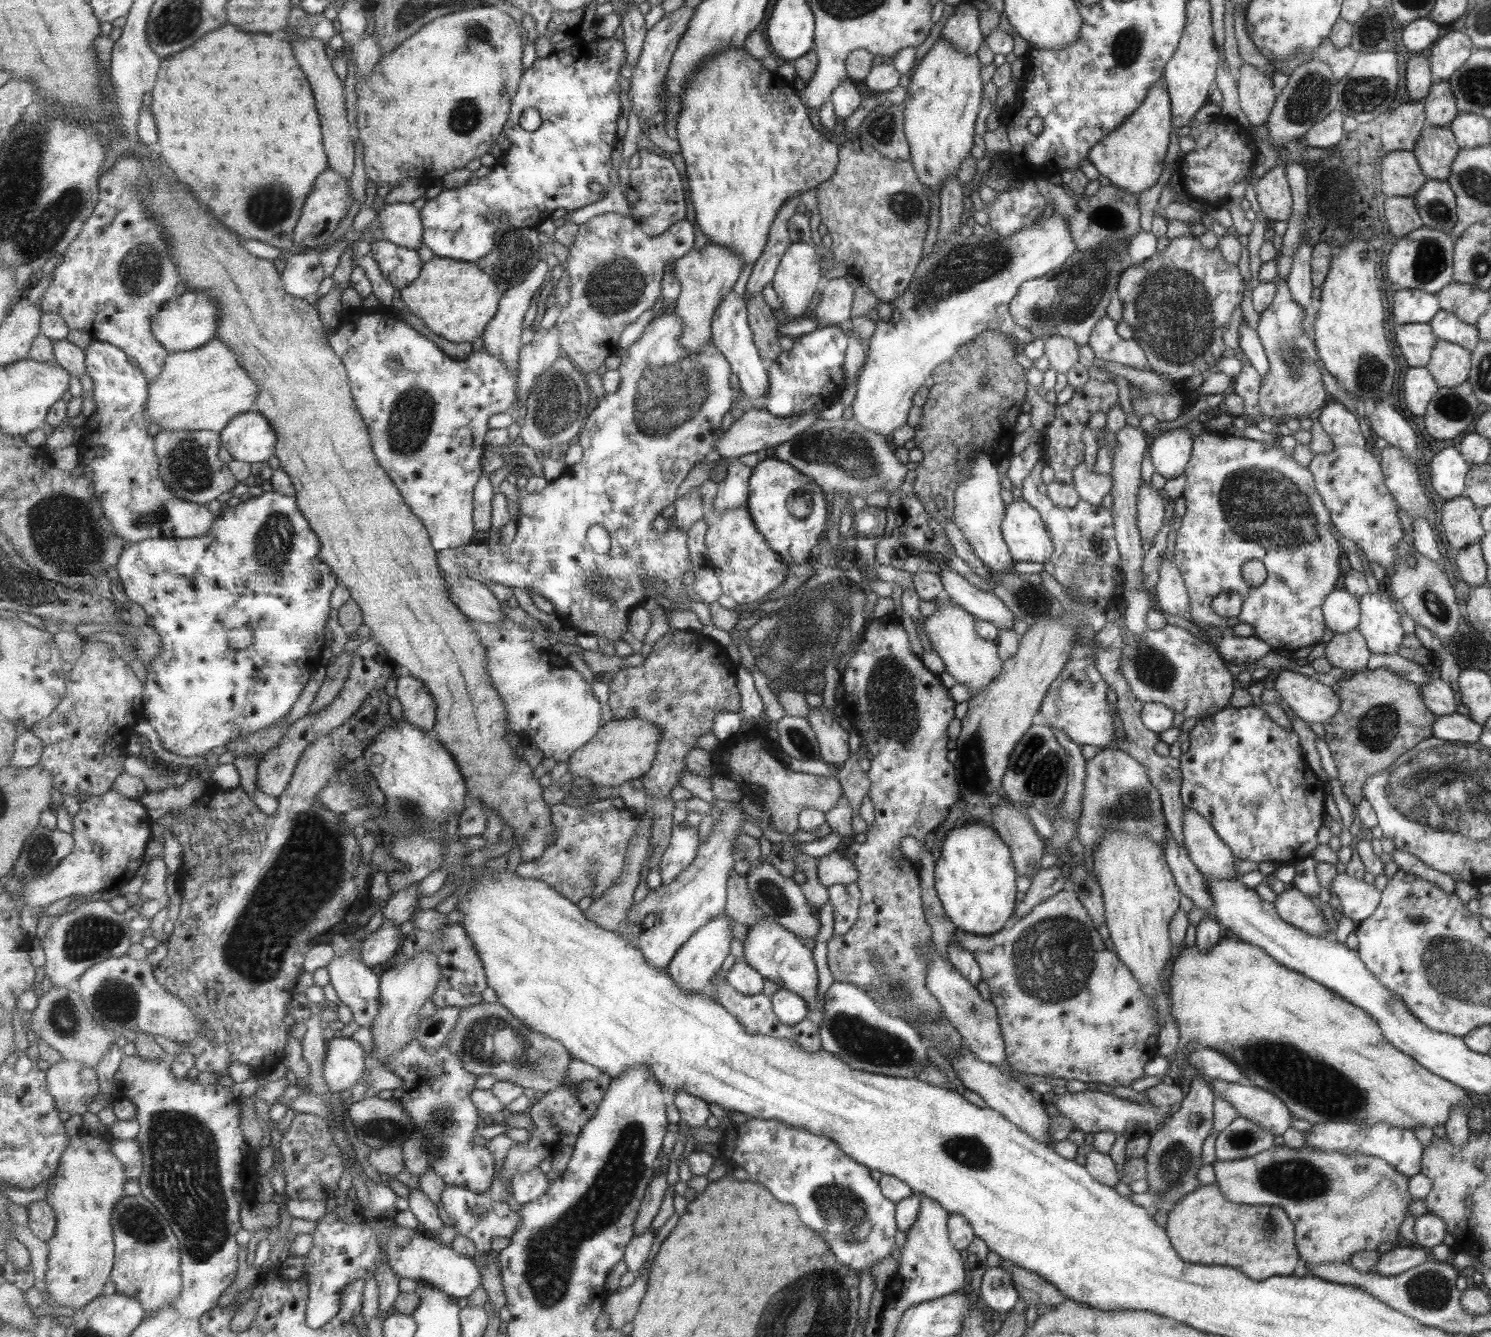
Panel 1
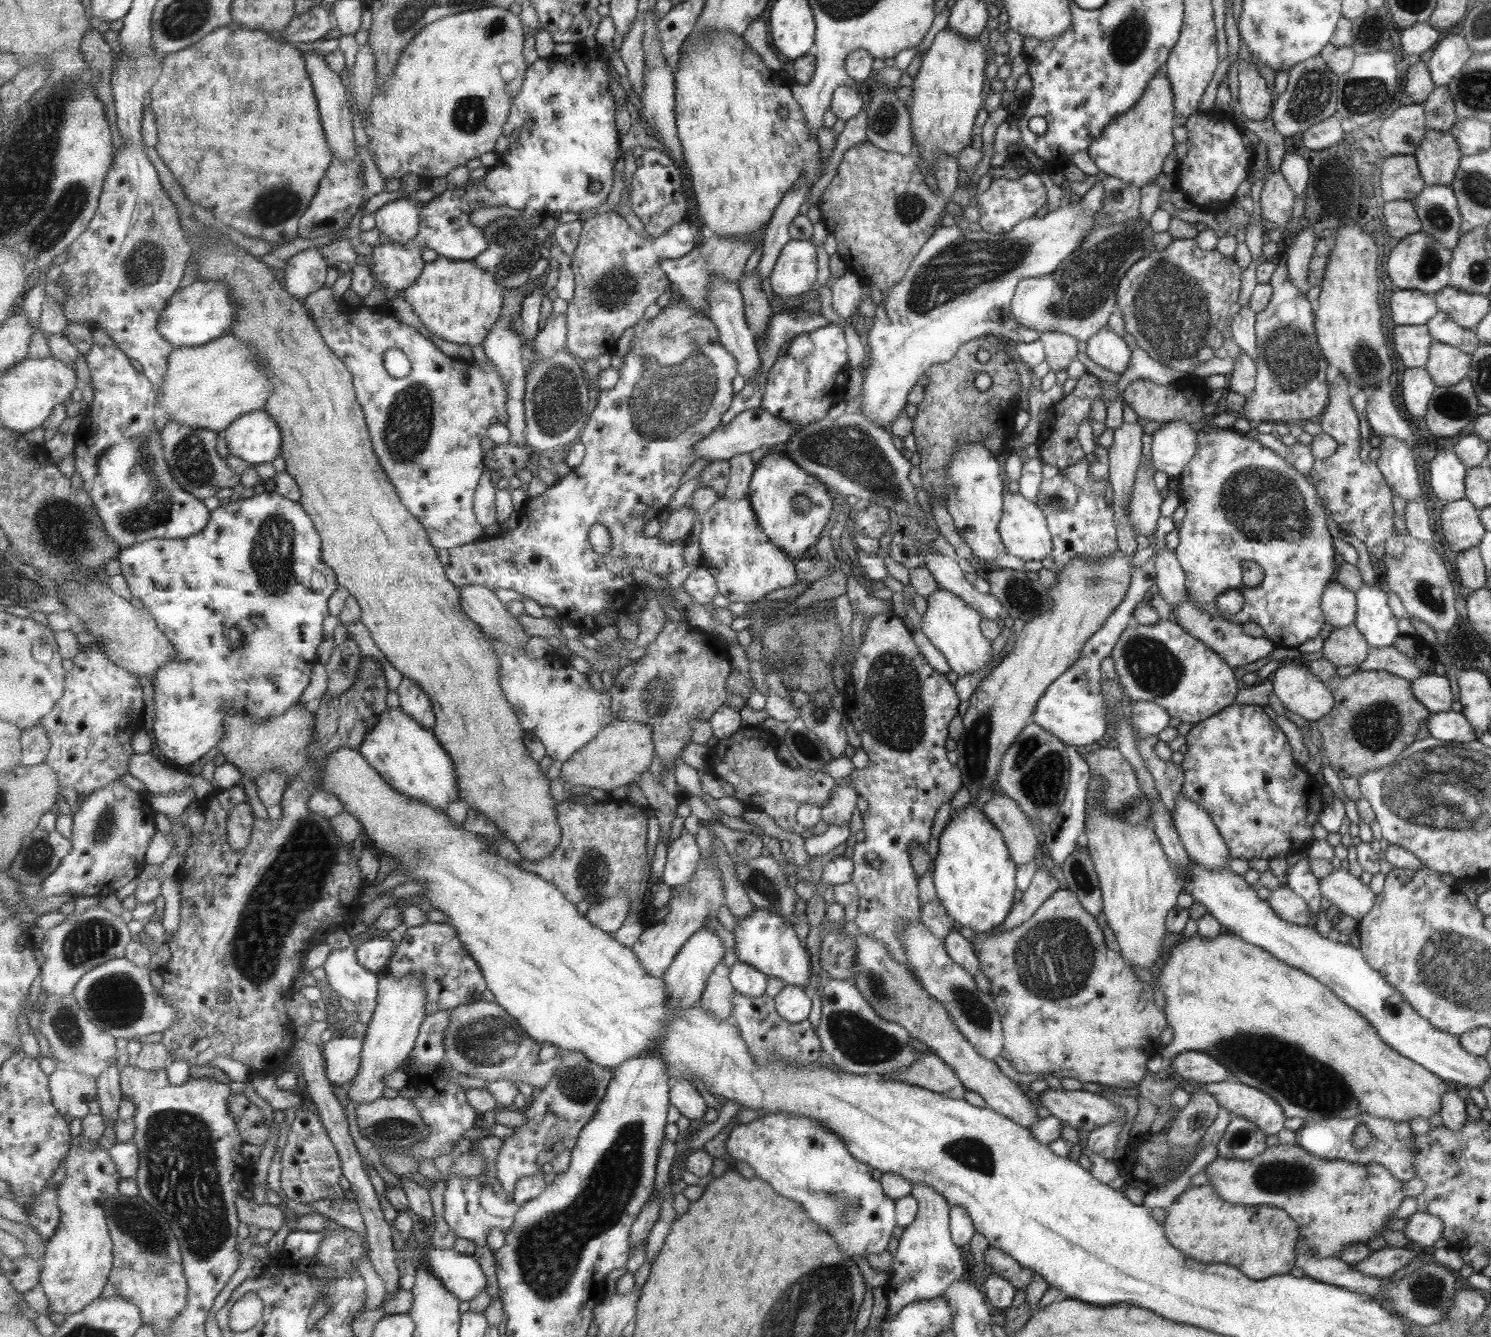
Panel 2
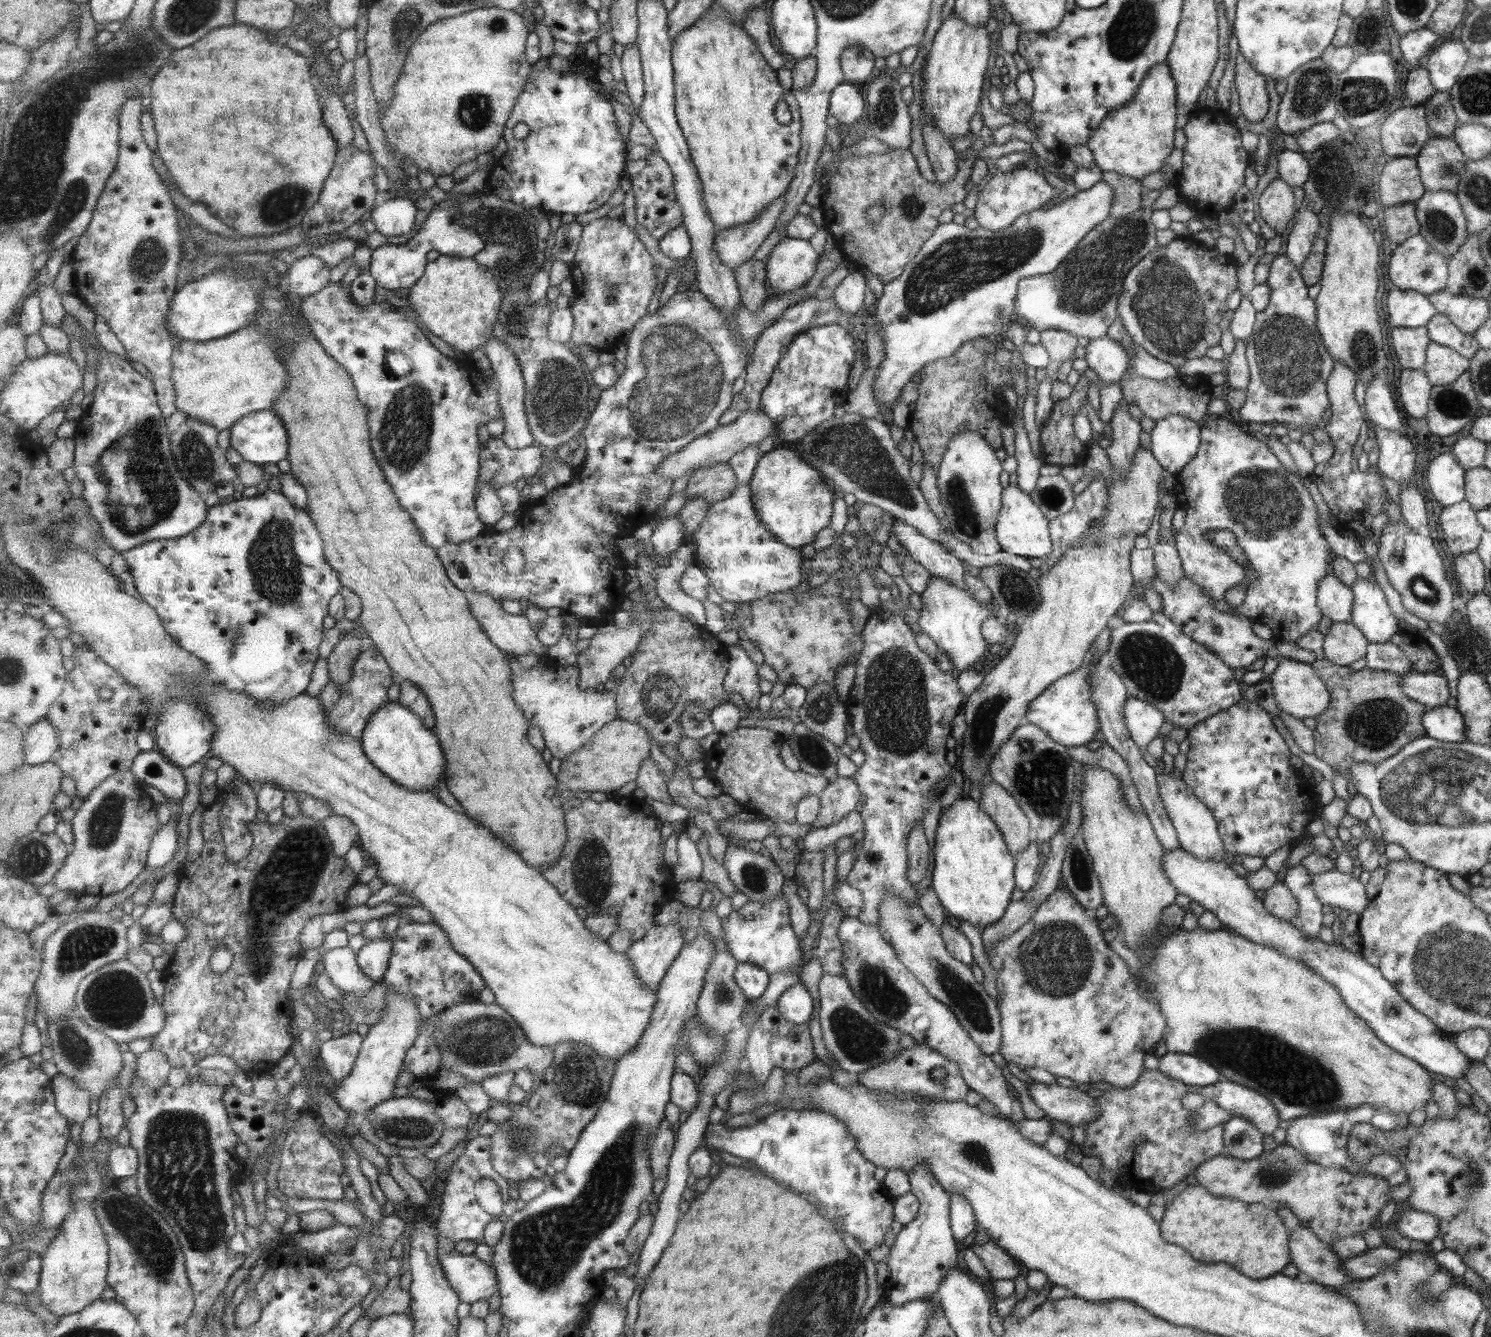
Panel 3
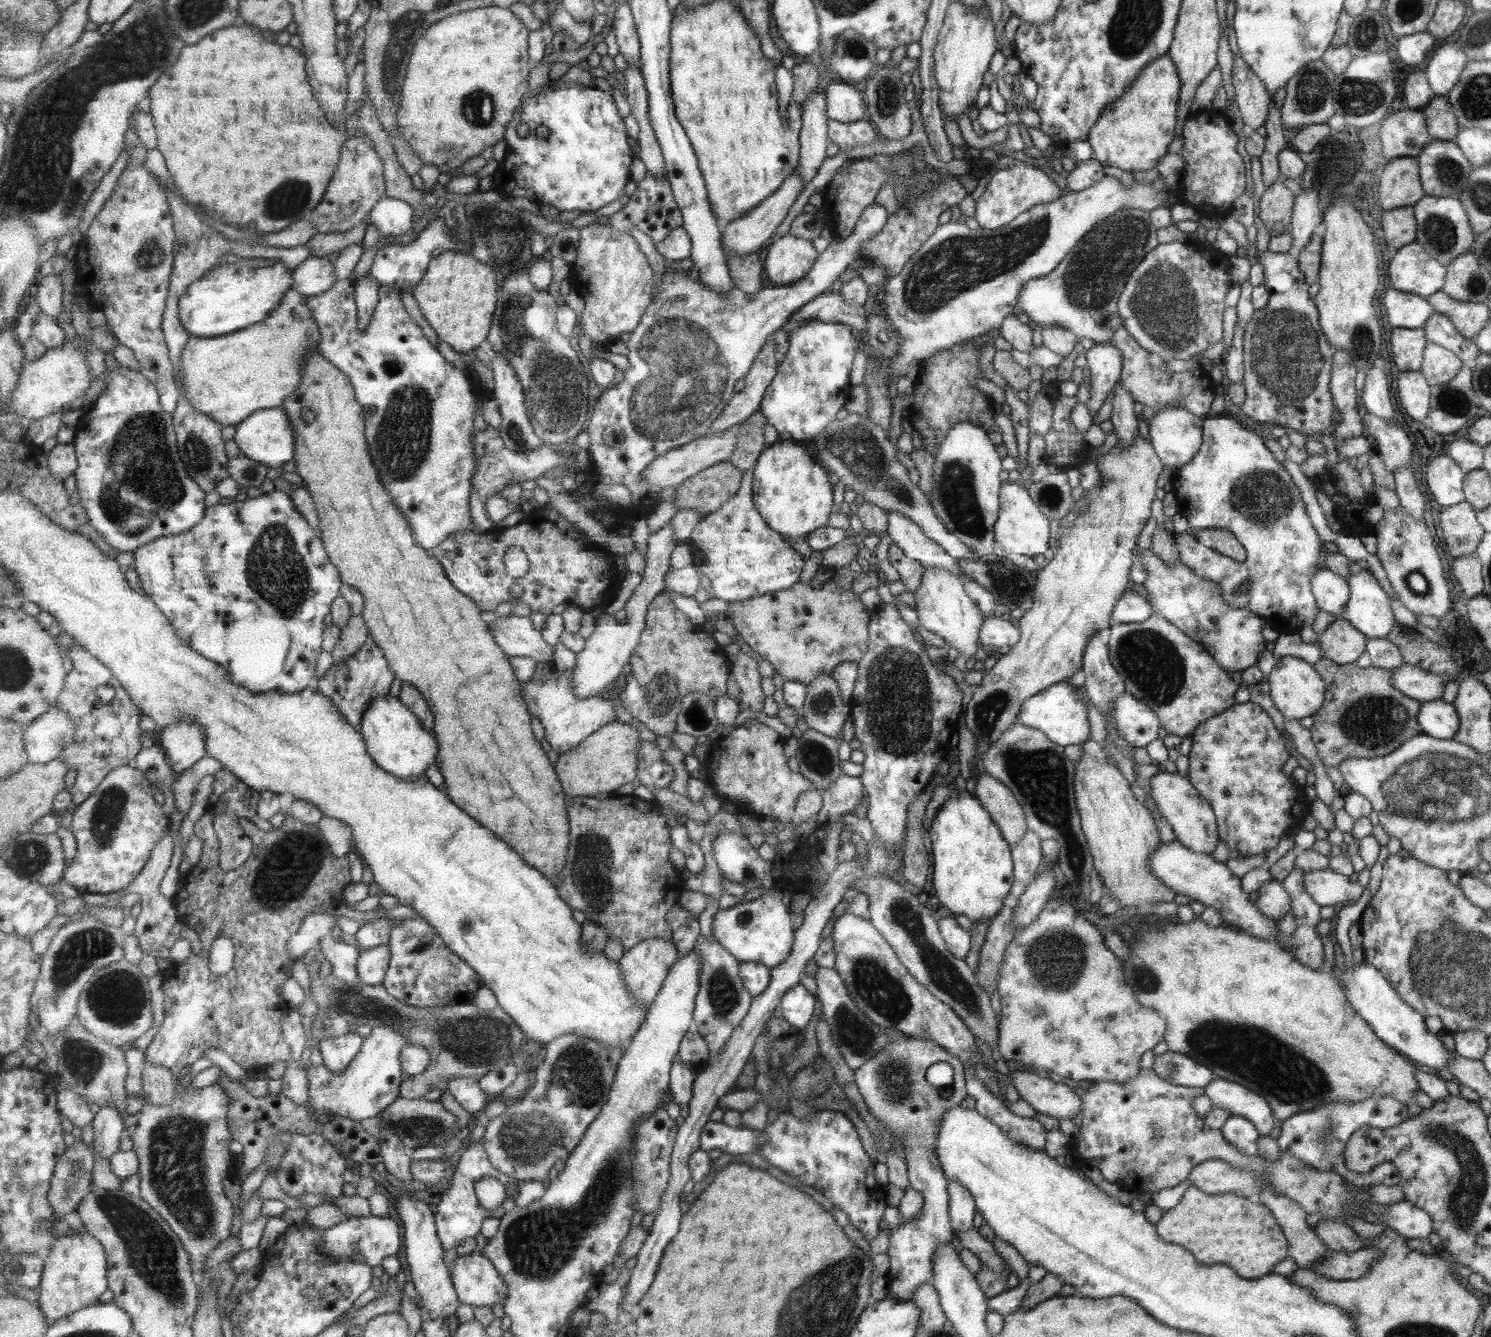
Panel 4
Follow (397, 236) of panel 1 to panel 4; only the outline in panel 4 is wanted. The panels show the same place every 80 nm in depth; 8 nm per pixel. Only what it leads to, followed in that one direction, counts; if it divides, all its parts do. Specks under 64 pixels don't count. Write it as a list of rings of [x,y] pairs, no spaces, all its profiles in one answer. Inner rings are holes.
[[[385,197],[374,206],[370,212],[370,223],[372,223],[384,236],[401,236],[412,230],[413,216],[417,211],[404,200]]]

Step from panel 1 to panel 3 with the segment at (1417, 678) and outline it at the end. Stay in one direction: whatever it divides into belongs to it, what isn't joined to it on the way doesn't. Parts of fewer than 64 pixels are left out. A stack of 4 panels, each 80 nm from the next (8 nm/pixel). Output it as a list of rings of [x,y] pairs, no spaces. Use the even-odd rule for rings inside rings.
[[[1389,642],[1369,644],[1366,647],[1365,660],[1365,667],[1371,670],[1391,671],[1399,676],[1411,671],[1411,663],[1404,652]]]

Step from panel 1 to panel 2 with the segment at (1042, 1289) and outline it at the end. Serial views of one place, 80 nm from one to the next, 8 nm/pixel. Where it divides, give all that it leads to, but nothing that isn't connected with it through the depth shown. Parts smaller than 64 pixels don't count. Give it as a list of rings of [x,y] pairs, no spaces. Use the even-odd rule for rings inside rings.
[[[992,1246],[985,1248],[983,1261],[987,1267],[991,1268],[991,1273],[1010,1281],[1015,1290],[1022,1289],[1025,1292],[1025,1286],[1033,1272],[1023,1268],[1004,1252]]]

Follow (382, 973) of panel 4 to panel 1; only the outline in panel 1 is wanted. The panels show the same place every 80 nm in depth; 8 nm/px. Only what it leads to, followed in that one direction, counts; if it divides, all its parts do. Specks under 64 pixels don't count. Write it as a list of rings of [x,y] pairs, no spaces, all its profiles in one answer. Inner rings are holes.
[[[383,920],[381,927],[365,937],[359,952],[360,958],[371,968],[381,966],[400,951],[404,939],[393,921]]]

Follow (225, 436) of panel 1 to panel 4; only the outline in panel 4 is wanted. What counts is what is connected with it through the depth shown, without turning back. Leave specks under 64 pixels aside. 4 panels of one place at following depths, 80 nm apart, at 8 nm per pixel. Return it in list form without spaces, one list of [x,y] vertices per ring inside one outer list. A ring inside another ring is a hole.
[[[283,406],[255,412],[236,427],[234,439],[241,447],[243,454],[268,467],[281,467],[285,462],[291,462],[296,457],[295,430]]]

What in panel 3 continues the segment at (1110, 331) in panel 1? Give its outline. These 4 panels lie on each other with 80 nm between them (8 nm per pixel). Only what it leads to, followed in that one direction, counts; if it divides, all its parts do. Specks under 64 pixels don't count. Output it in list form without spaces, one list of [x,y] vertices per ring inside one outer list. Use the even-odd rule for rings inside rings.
[[[1108,336],[1084,341],[1087,367],[1103,384],[1119,382],[1128,368],[1127,353],[1124,348]]]

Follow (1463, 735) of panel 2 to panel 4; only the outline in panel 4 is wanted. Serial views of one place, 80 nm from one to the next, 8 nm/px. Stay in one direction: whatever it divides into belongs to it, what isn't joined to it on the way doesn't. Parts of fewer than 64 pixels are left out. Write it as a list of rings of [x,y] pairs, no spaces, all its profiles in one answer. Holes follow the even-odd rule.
[[[1440,698],[1420,703],[1416,717],[1422,733],[1436,739],[1452,739],[1459,730],[1455,707]]]

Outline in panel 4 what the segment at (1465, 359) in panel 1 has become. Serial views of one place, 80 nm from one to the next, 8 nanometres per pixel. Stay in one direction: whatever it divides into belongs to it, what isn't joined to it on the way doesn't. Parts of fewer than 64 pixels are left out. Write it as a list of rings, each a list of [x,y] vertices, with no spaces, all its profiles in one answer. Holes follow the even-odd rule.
[[[1426,342],[1422,366],[1418,372],[1425,376],[1431,387],[1435,387],[1452,381],[1463,365],[1462,360],[1454,352]]]

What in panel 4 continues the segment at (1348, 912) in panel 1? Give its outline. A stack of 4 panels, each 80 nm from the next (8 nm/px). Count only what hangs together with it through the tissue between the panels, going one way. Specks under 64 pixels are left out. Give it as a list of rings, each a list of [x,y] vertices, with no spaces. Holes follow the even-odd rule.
[[[1330,869],[1311,870],[1304,873],[1305,891],[1314,900],[1317,907],[1355,904],[1364,887],[1357,882],[1349,882],[1349,878],[1336,874]]]

